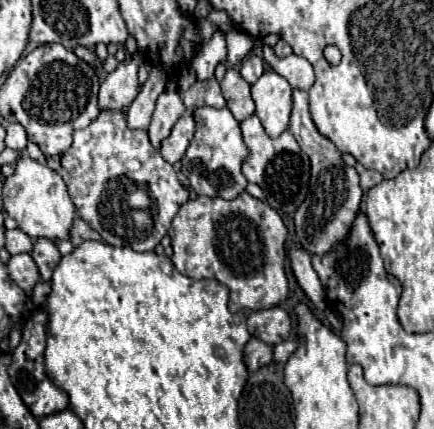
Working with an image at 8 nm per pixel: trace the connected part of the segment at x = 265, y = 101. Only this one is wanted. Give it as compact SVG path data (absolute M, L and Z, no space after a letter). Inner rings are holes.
M265 72L253 86L251 96L255 102L255 114L259 116L269 136L279 136L289 126L291 114L291 86L277 72Z

